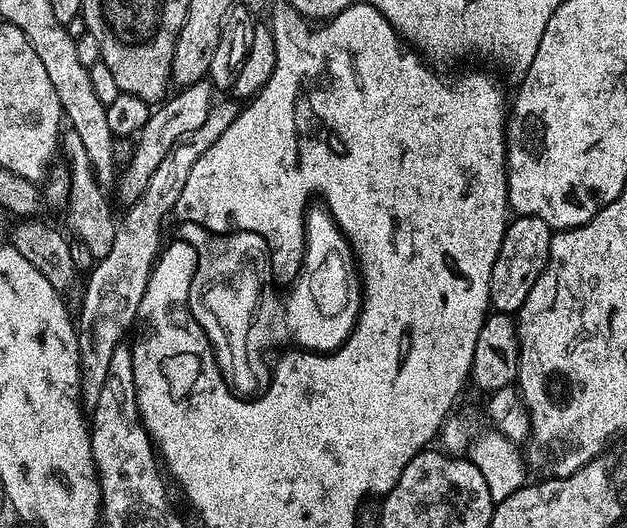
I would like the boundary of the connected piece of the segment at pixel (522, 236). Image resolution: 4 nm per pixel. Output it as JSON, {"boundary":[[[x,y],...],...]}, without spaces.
{"boundary":[[[518,215],[507,222],[504,241],[490,274],[490,305],[495,312],[513,316],[524,305],[524,297],[532,293],[532,285],[536,285],[550,259],[551,234],[552,228],[540,217]]]}

